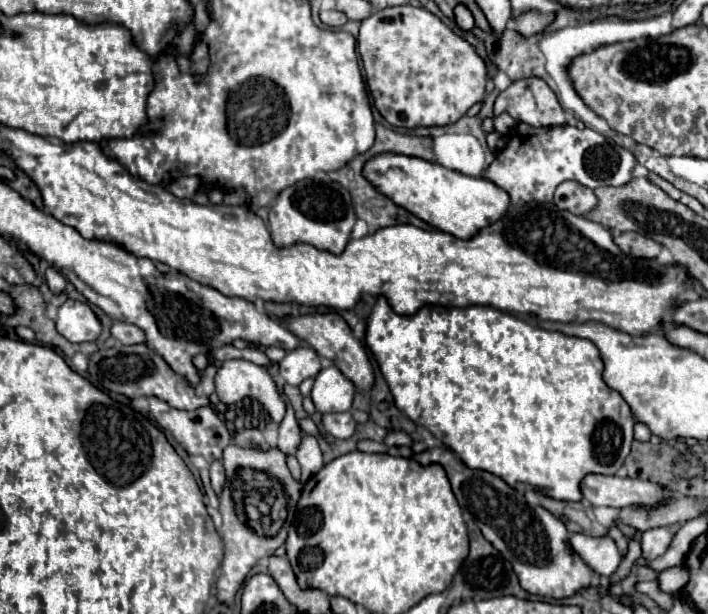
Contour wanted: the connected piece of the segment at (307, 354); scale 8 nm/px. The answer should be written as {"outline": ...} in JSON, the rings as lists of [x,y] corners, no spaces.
{"outline":[[[298,346],[278,362],[278,376],[292,386],[298,386],[306,378],[314,378],[322,370],[318,352],[312,346]]]}

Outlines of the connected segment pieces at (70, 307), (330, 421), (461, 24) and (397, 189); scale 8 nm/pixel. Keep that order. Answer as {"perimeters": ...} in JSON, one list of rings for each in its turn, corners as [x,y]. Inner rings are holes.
{"perimeters":[[[[66,300],[60,306],[56,328],[70,342],[94,342],[102,330],[90,306],[78,300]]],[[[340,412],[340,414],[324,414],[322,416],[322,424],[326,428],[326,432],[334,438],[350,438],[354,434],[356,422],[352,418],[350,412]]],[[[458,4],[458,6],[454,8],[454,16],[456,16],[458,28],[462,28],[464,32],[470,32],[470,30],[474,28],[474,18],[472,18],[472,14],[470,14],[470,10],[468,10],[466,6]]],[[[382,152],[370,158],[362,168],[362,176],[396,206],[412,212],[426,224],[462,240],[468,240],[480,228],[500,220],[510,202],[508,194],[494,186],[490,180],[466,176],[436,162],[396,152]]]]}

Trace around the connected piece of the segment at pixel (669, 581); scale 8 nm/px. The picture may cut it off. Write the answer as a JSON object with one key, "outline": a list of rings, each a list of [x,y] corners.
{"outline":[[[682,566],[668,568],[658,574],[658,588],[668,594],[676,594],[688,580],[688,572]]]}

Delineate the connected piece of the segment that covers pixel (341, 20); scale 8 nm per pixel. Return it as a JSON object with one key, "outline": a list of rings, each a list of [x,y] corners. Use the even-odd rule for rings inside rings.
{"outline":[[[326,10],[326,12],[320,12],[320,20],[324,26],[330,26],[330,28],[340,28],[348,22],[348,18],[338,12],[338,10]]]}

